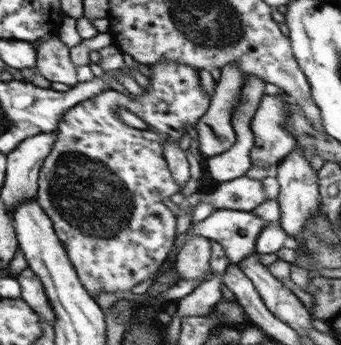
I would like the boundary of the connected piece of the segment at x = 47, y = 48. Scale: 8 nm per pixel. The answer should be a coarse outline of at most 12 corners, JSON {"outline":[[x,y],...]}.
{"outline":[[59,37],[39,44],[35,68],[69,88],[78,83],[69,48]]}

